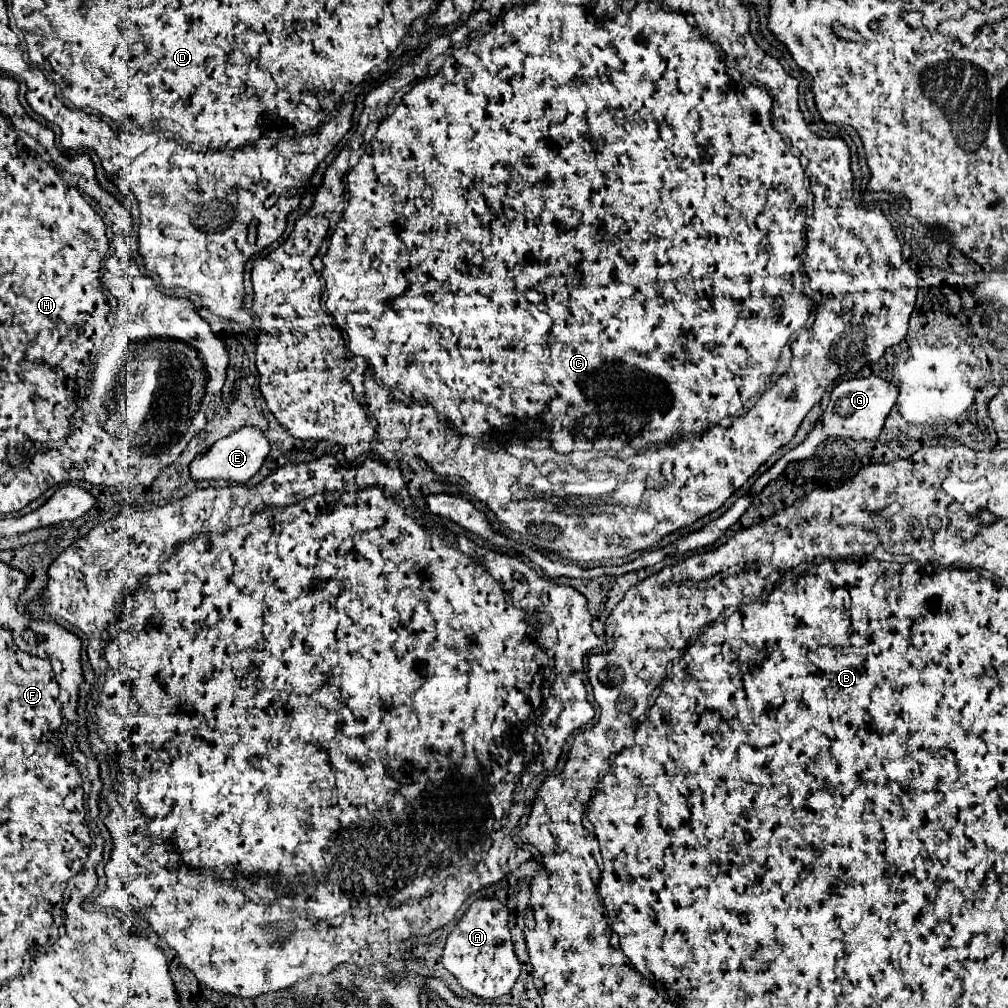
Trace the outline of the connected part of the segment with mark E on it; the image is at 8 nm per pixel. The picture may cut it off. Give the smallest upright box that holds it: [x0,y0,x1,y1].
[189,425,271,483]

